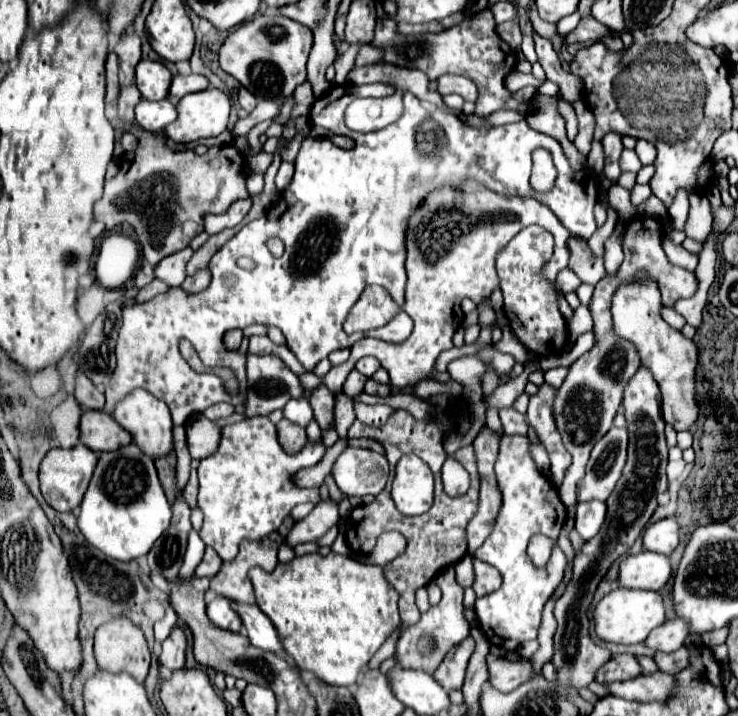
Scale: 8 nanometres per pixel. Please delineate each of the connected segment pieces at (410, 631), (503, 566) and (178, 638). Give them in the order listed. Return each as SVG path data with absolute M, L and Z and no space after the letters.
M447 566L434 579L442 590L441 602L437 606L431 606L425 614L421 614L421 620L417 624L413 624L411 628L407 628L401 634L401 638L397 640L395 658L397 658L397 664L405 670L415 668L415 670L433 674L433 670L443 662L445 654L453 646L461 644L463 638L469 636L469 624L463 616L463 588L455 580L454 566Z
M503 436L501 438L501 450L499 450L499 458L495 462L495 474L497 474L499 490L503 494L503 504L501 504L501 510L499 510L499 516L497 516L493 534L473 554L479 560L495 566L499 570L501 578L503 578L503 584L501 584L499 590L495 590L495 592L491 592L491 594L487 594L483 598L477 598L477 602L475 602L475 614L477 614L477 620L481 624L481 630L487 636L487 640L493 646L501 646L501 648L505 648L509 652L515 652L527 640L537 640L537 630L539 630L539 624L541 624L543 606L549 600L549 596L555 592L555 588L559 586L559 582L563 580L565 566L567 566L565 556L563 556L563 552L561 552L561 548L557 544L553 546L551 560L549 560L549 564L545 568L533 566L533 562L525 554L527 542L529 542L529 538L533 534L545 534L545 536L557 540L559 538L559 532L561 532L561 526L565 524L565 516L567 516L565 514L565 506L559 500L559 494L557 494L555 484L551 484L551 480L545 478L535 468L535 462L529 458L527 448L529 448L529 438L527 436Z
M173 628L171 636L163 642L159 662L167 672L177 672L185 666L185 634L181 628Z

